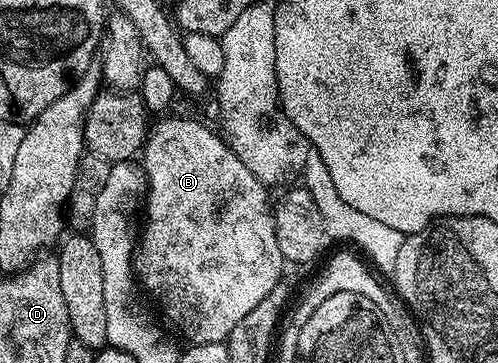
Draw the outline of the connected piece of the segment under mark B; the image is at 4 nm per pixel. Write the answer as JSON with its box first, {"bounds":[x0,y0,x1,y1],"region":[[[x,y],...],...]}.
{"bounds":[134,115,284,345],"region":[[[171,115],[163,116],[161,119],[155,120],[151,124],[148,130],[148,136],[146,144],[140,154],[140,164],[146,174],[146,196],[144,198],[144,221],[146,217],[146,230],[143,228],[140,233],[140,244],[137,246],[134,254],[134,271],[137,280],[140,282],[141,288],[145,290],[147,294],[151,293],[152,296],[158,300],[158,305],[162,308],[161,316],[165,318],[167,322],[171,321],[184,336],[187,337],[187,342],[203,345],[204,343],[222,343],[226,338],[230,336],[232,327],[236,327],[236,323],[240,323],[240,319],[244,319],[244,315],[248,315],[248,311],[252,311],[252,307],[256,307],[256,303],[261,303],[264,300],[264,295],[268,295],[268,291],[272,291],[272,287],[276,287],[283,280],[282,268],[284,268],[284,262],[280,255],[280,243],[276,243],[276,227],[274,226],[274,210],[272,208],[272,197],[269,197],[267,186],[260,183],[260,179],[256,179],[256,175],[252,175],[252,171],[248,171],[248,167],[244,167],[244,163],[240,163],[240,159],[233,153],[226,142],[215,130],[209,129],[206,125],[201,125],[198,121],[193,121],[190,117],[170,117]]]}

